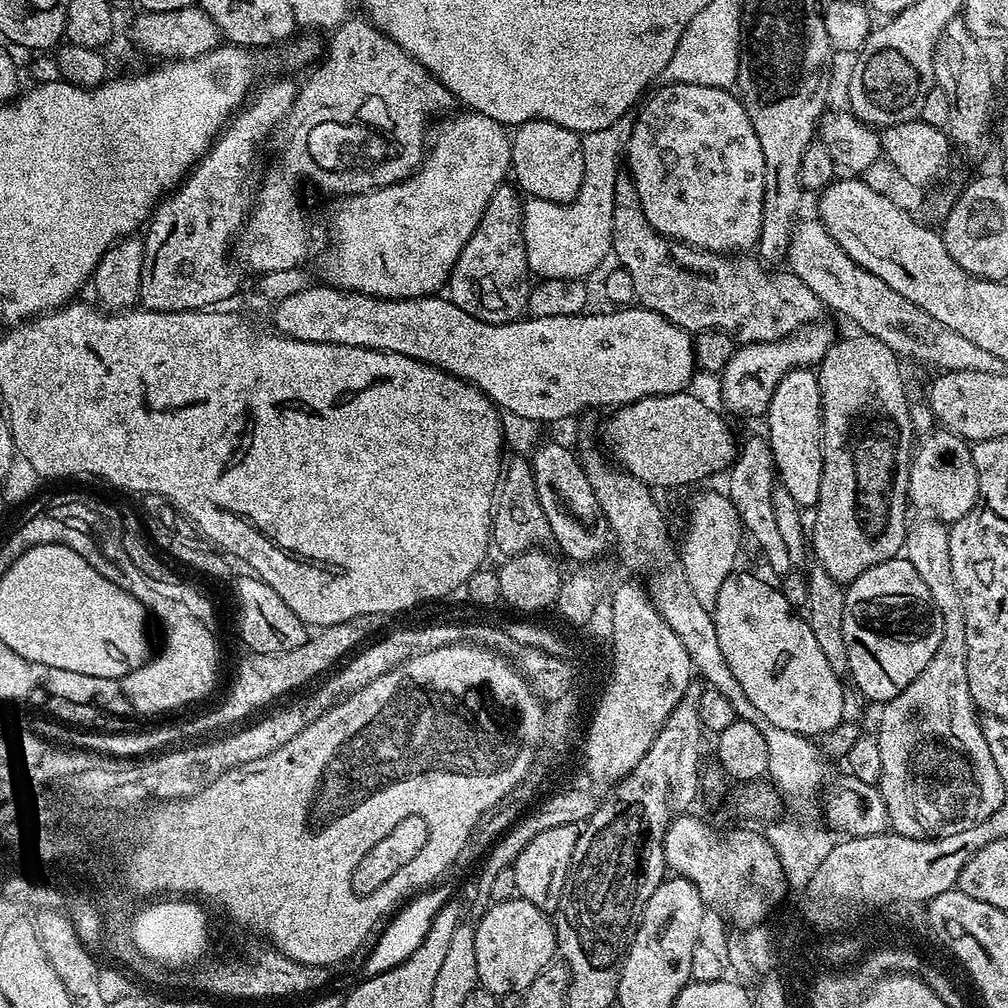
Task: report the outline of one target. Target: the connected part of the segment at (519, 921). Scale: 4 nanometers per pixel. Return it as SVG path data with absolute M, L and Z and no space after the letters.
M519 898L502 900L491 906L493 908L474 924L479 987L493 992L497 998L505 998L511 992L523 994L526 986L530 986L530 982L542 974L544 967L557 959L558 941L553 921L549 913Z

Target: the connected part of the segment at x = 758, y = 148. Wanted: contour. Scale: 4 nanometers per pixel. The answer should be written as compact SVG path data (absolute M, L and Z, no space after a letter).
M664 84L658 88L639 105L626 149L626 172L638 190L646 222L658 234L708 252L744 254L755 249L762 230L766 162L762 162L762 145L750 126L744 103L735 91L714 84Z

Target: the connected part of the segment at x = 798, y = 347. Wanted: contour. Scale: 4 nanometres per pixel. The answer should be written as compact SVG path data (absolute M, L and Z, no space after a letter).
M821 318L810 322L774 342L740 344L718 376L720 396L724 399L725 406L740 416L763 417L770 406L770 398L774 398L778 382L782 382L785 374L792 368L812 368L819 365L826 350L830 350L830 346L836 343L838 333L826 321L827 319Z

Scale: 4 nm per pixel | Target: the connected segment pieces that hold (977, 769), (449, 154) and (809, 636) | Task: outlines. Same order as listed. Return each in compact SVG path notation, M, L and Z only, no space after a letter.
M935 518L920 519L924 520L918 521L917 524L915 521L909 527L908 535L904 537L902 552L910 562L910 566L914 566L914 570L918 570L922 582L926 585L926 590L930 590L930 598L934 598L934 606L938 606L938 614L942 614L942 642L938 642L938 650L934 650L934 658L930 658L926 670L922 670L922 674L918 674L918 678L914 678L914 682L910 682L910 686L906 686L906 690L902 690L902 694L883 701L881 708L884 709L880 712L880 725L874 729L874 735L878 742L878 751L882 754L882 778L878 787L882 798L886 802L891 831L895 832L897 836L905 836L906 838L933 840L950 834L958 834L958 830L968 830L970 826L990 818L990 814L994 814L994 810L998 810L998 806L1002 806L1002 802L1006 798L1006 785L1004 785L998 774L998 766L994 766L994 758L990 758L990 749L986 747L986 738L982 738L978 709L972 702L970 686L968 685L968 675L966 674L966 618L962 618L962 598L958 598L958 586L954 586L954 574L950 574L949 525Z
M460 110L460 113L458 113L457 116L451 116L452 115L449 115L447 118L444 118L449 118L449 120L444 120L440 125L437 126L436 137L434 137L433 140L431 137L430 147L427 149L424 160L420 164L419 168L417 168L411 176L406 177L405 180L398 182L397 184L391 184L385 188L375 188L373 192L359 192L356 196L343 197L343 199L337 203L340 205L337 206L336 213L334 213L332 216L332 245L329 246L328 253L326 253L324 256L324 276L326 279L328 279L325 281L327 281L331 287L342 288L345 292L361 292L367 296L377 296L377 298L380 300L413 300L419 296L431 296L433 294L439 293L441 289L447 285L448 275L452 272L454 262L458 262L458 258L462 254L462 250L466 246L466 242L470 242L470 234L474 234L474 230L478 226L478 222L486 210L486 202L490 202L490 194L494 194L494 190L499 184L505 183L506 177L509 175L512 166L512 141L510 139L509 129L505 127L505 125L494 122L494 118L486 118L486 114L482 114L481 112L473 112L471 110Z
M734 570L722 582L718 602L711 609L726 666L746 690L746 698L763 723L809 738L823 737L845 719L841 673L826 662L807 619L786 602L779 587L759 580L752 572L740 571Z

